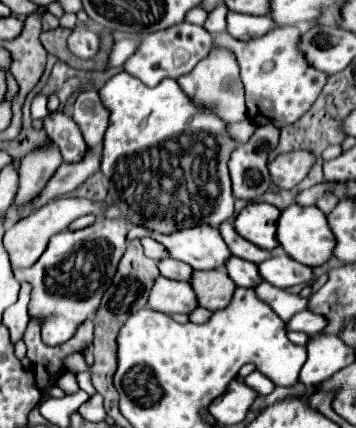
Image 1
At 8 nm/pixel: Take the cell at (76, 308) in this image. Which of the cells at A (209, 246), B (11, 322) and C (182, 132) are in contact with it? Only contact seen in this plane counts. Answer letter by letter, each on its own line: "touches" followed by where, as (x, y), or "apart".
A: touches (127, 232)
B: touches (29, 295)
C: touches (125, 218)

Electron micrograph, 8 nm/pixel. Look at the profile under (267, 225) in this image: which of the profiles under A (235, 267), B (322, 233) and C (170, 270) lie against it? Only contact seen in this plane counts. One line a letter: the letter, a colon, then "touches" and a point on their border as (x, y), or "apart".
A: apart
B: touches (275, 230)
C: apart

